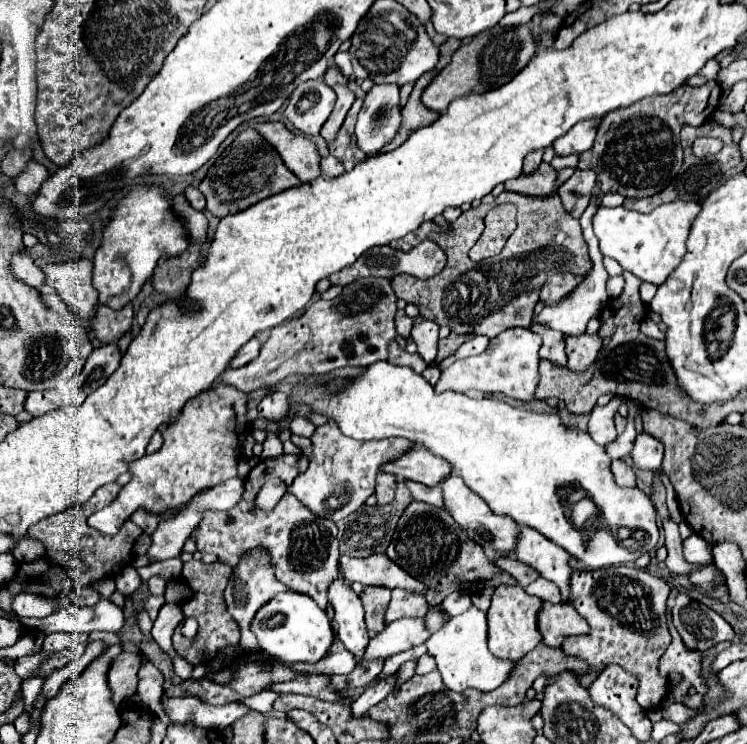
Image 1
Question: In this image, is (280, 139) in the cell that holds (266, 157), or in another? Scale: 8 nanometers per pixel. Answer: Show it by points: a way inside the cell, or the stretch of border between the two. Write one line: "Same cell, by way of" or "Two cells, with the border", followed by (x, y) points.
Two cells, with the border (254, 128), (256, 132), (263, 135), (273, 146), (273, 149), (278, 151), (286, 168), (293, 172), (303, 183)

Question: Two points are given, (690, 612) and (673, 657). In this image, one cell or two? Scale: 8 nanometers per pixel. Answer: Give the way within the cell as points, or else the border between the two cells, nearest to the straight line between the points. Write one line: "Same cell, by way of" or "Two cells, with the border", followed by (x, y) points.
Two cells, with the border (671, 606), (673, 625), (682, 637), (687, 649), (697, 650), (701, 653)

